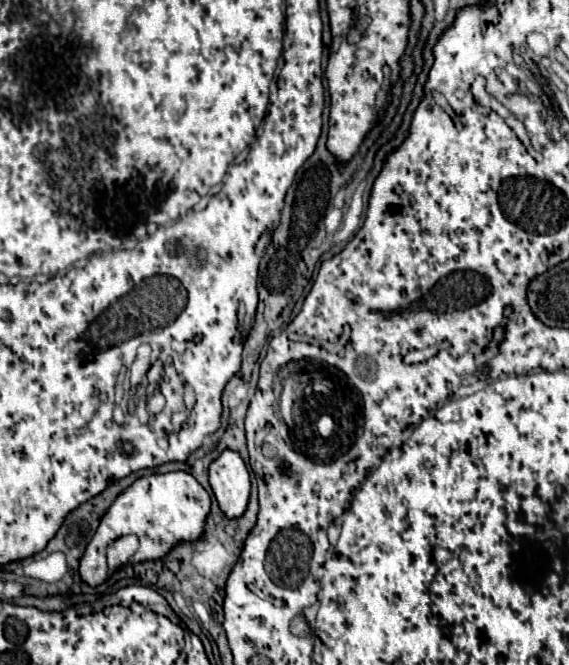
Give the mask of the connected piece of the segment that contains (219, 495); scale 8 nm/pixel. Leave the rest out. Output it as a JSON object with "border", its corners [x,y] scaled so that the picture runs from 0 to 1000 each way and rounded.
{"border":[[[395,677],[378,695],[371,695],[367,728],[388,770],[402,782],[427,776],[438,758],[441,722],[438,722],[434,701],[417,680]]]}

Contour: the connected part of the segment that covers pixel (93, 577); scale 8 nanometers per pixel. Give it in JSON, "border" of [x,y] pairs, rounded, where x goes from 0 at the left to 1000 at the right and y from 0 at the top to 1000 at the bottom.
{"border":[[[297,710],[297,713],[265,713],[251,716],[241,725],[234,725],[206,752],[195,758],[195,764],[178,779],[178,788],[153,818],[153,827],[139,848],[139,866],[156,881],[174,881],[188,872],[192,854],[188,854],[188,821],[199,818],[206,809],[237,803],[244,809],[248,827],[244,833],[251,842],[279,842],[293,836],[311,818],[318,815],[343,815],[357,806],[360,779],[371,764],[371,749],[360,740],[360,734],[329,710]]]}

